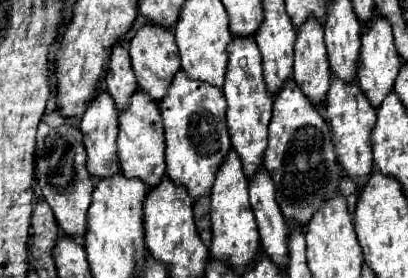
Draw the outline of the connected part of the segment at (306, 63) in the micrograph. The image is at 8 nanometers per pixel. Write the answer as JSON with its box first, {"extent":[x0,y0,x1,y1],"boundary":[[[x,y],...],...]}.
{"extent":[294,20,332,104],"boundary":[[[308,20],[298,28],[298,40],[294,48],[294,82],[298,88],[304,92],[304,96],[312,104],[324,104],[324,96],[328,94],[328,80],[332,78],[330,66],[328,66],[328,56],[326,56],[326,46],[324,46],[324,32],[320,22]]]}

